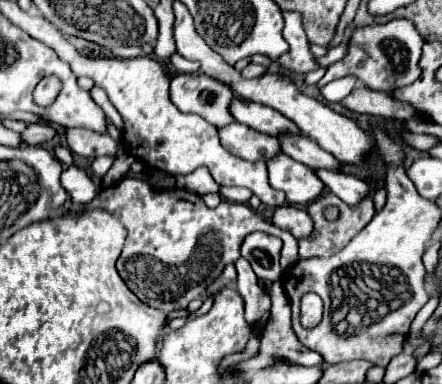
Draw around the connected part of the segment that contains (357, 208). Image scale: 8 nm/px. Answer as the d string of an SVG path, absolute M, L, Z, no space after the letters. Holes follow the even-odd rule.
M325 193L325 197L319 197L311 207L307 207L309 217L313 219L313 233L305 239L299 239L299 259L305 257L331 257L331 253L337 253L337 249L343 249L347 245L347 241L351 241L375 215L375 203L373 197L367 197L365 201L361 201L361 205L345 205L335 193ZM327 205L335 205L341 209L341 217L331 223L323 219L323 209Z

